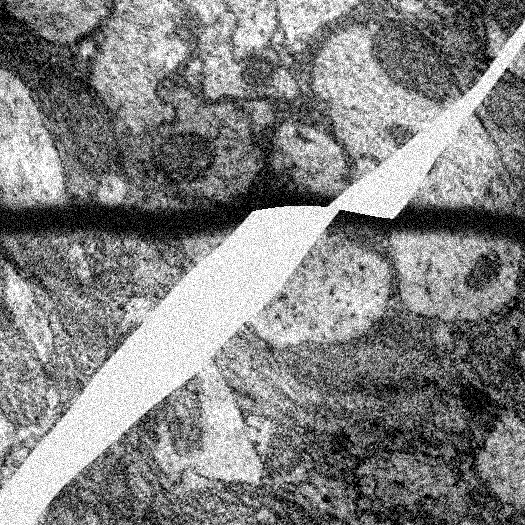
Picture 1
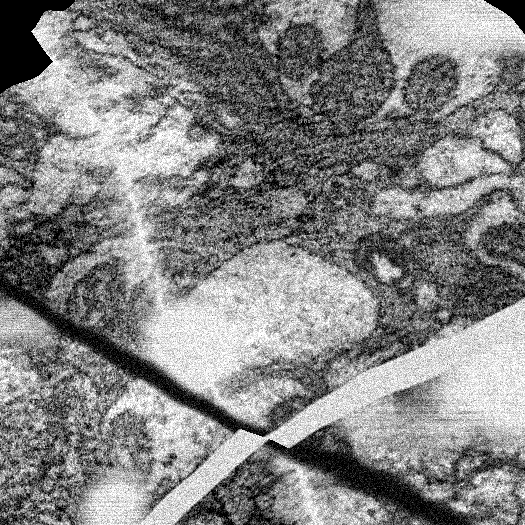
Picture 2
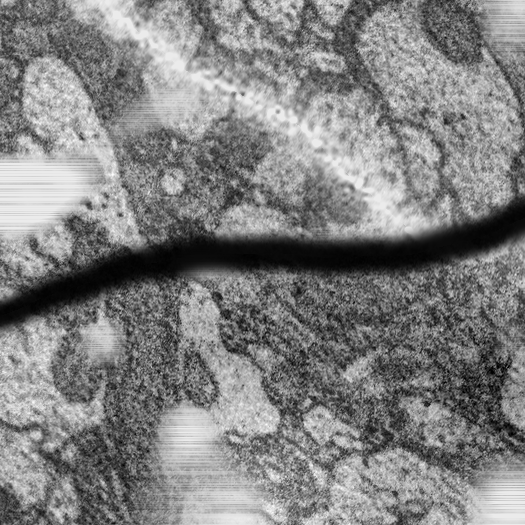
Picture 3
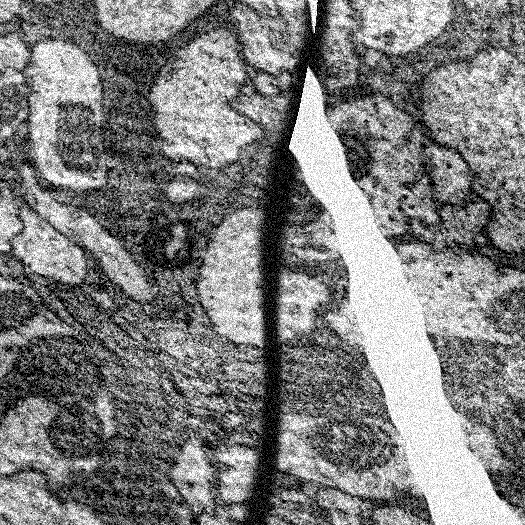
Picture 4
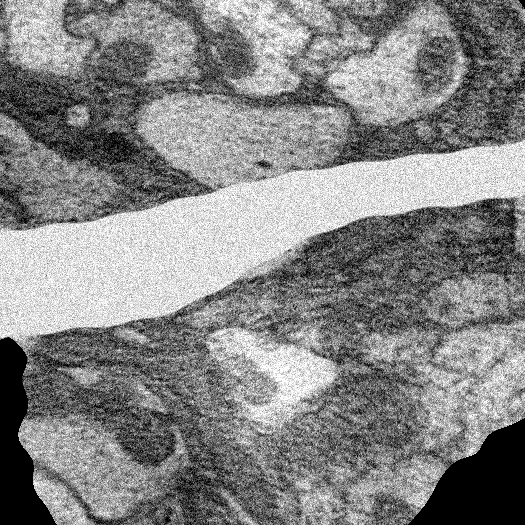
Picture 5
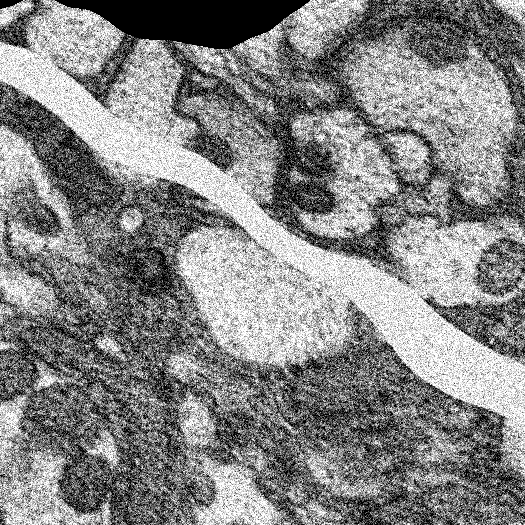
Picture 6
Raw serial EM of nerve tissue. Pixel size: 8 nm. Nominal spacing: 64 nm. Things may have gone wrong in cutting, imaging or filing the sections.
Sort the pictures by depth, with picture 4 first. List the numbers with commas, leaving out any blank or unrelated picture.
4, 2, 6, 3, 5, 1

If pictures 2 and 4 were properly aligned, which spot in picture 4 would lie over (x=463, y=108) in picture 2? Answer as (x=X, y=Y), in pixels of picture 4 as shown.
(x=1, y=273)

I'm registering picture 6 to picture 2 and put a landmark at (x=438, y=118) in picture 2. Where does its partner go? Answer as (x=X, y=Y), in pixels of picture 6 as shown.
(x=19, y=342)

